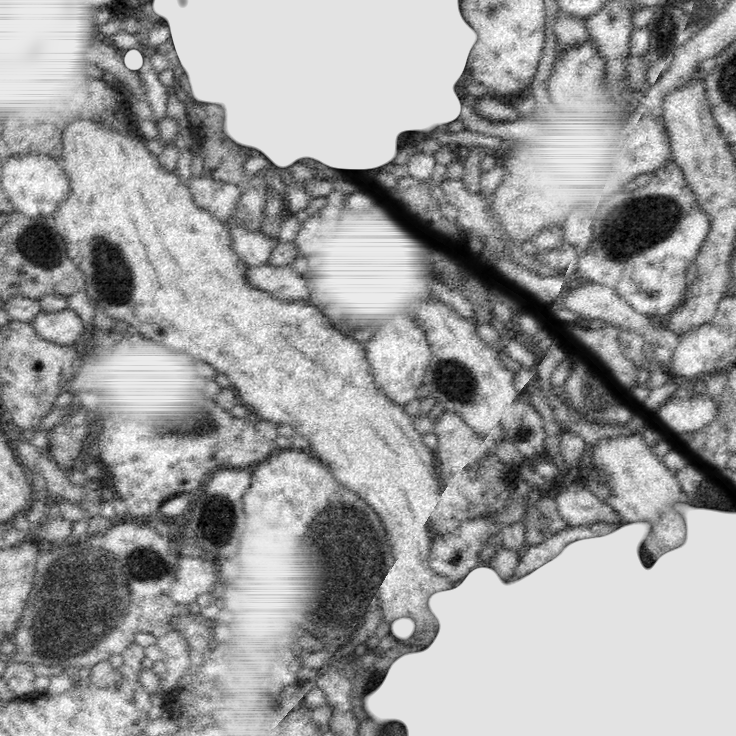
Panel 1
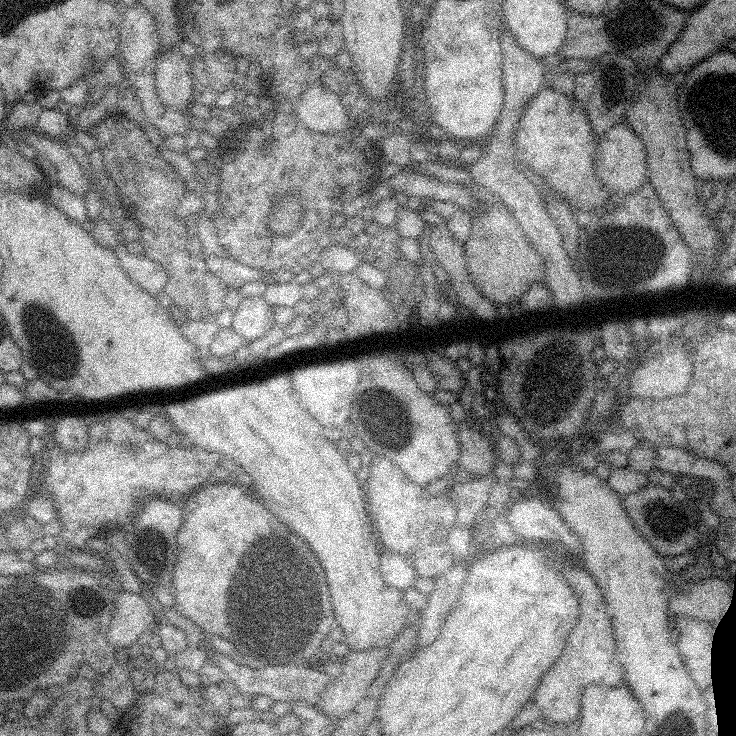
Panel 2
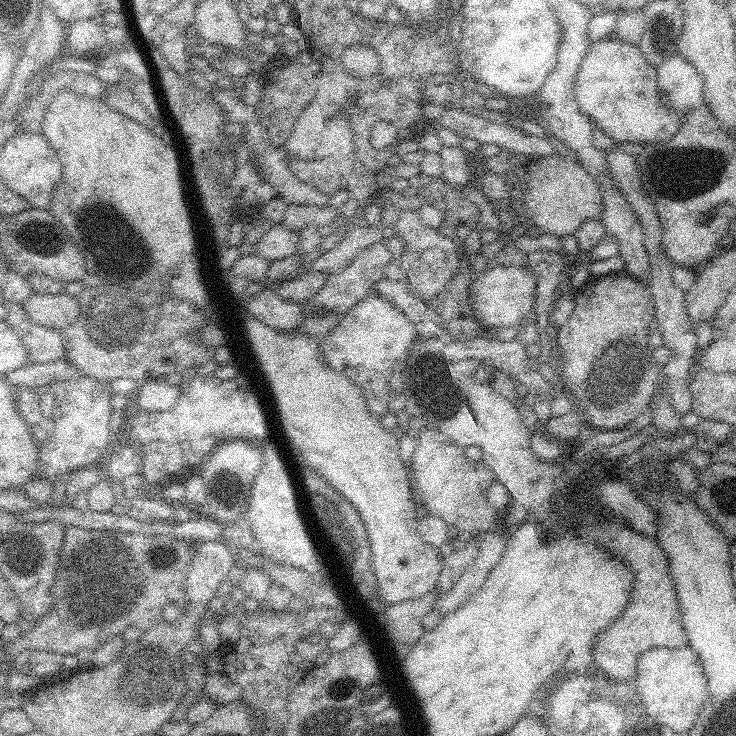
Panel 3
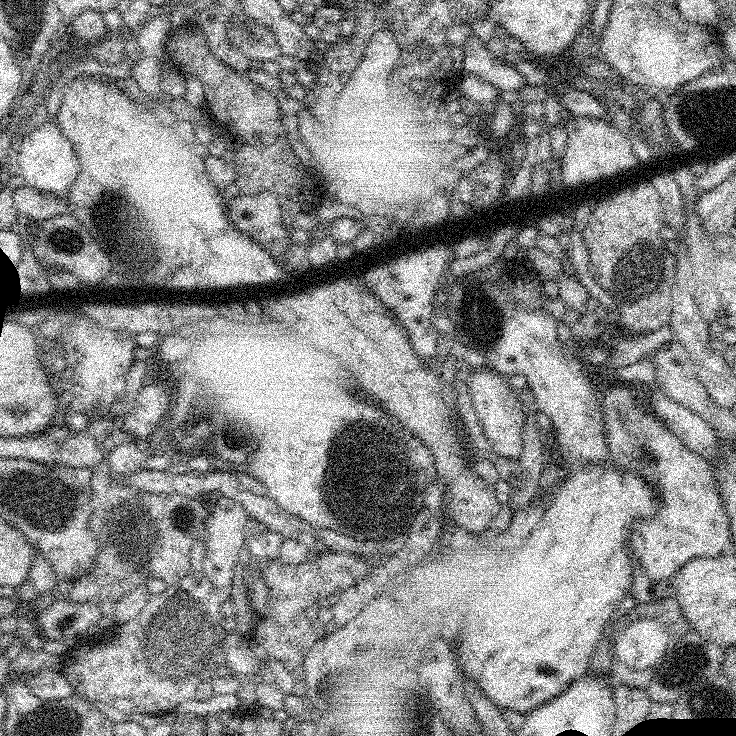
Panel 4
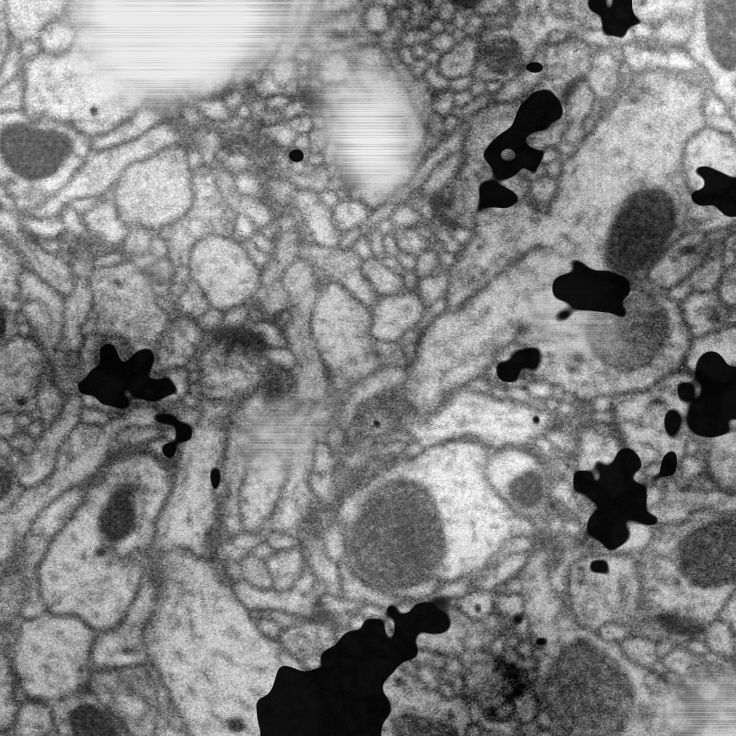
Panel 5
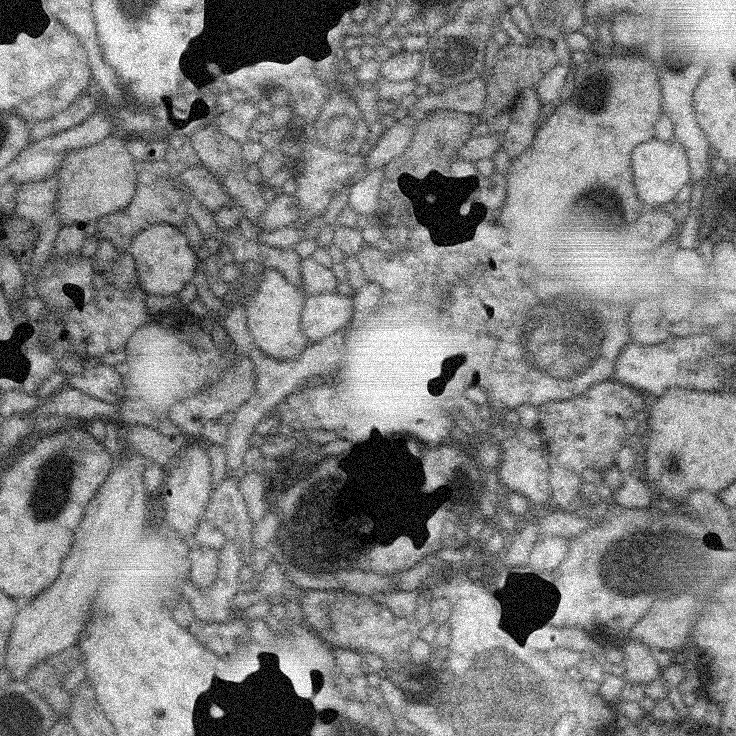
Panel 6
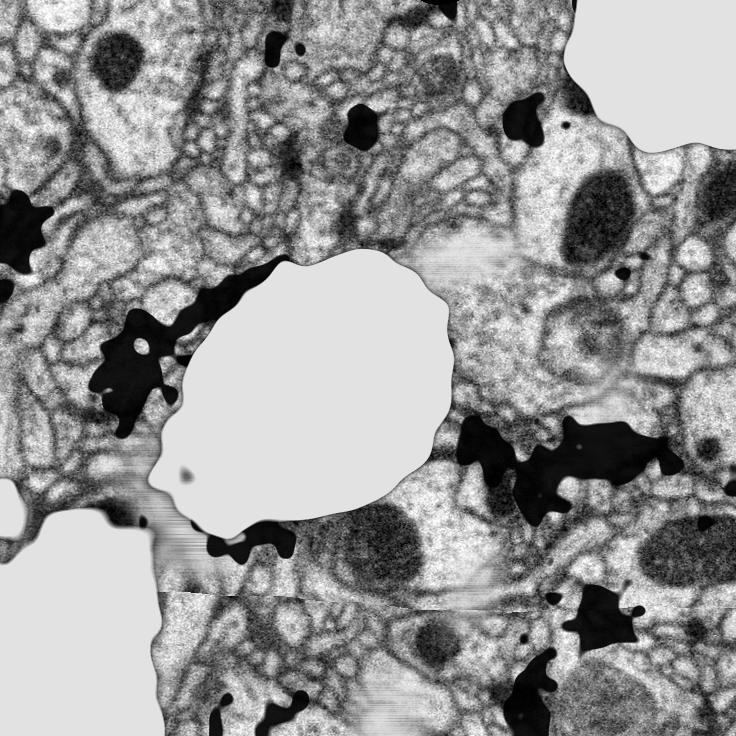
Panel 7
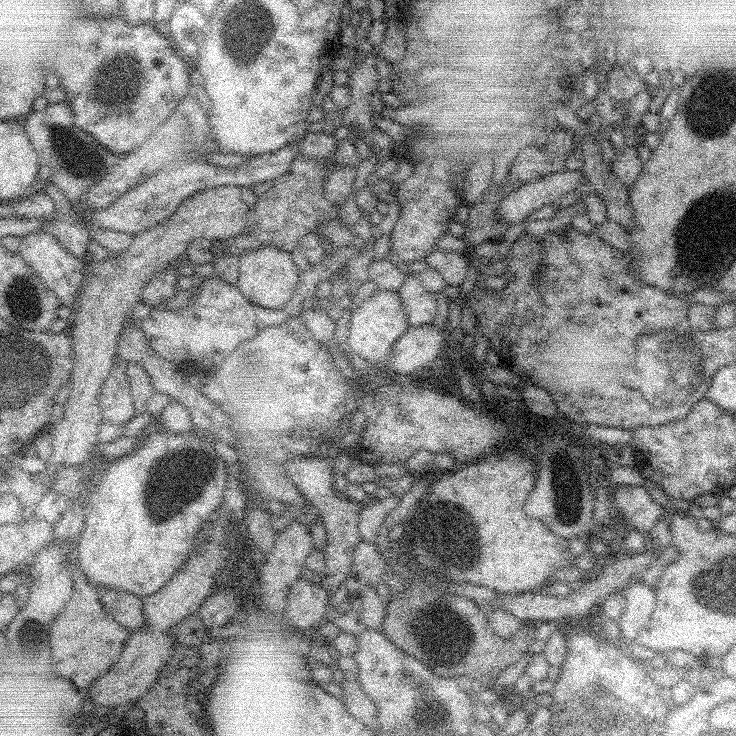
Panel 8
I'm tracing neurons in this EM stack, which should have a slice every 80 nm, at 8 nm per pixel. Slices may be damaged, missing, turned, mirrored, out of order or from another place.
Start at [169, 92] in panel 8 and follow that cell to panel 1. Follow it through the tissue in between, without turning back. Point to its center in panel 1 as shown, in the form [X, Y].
[576, 81]

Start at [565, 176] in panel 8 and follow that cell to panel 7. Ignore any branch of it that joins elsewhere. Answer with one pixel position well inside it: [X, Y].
[465, 169]

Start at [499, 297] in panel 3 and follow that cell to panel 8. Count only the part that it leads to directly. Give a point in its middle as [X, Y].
[267, 276]

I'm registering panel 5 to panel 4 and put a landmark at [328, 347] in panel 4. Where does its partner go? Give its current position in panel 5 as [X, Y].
[430, 417]

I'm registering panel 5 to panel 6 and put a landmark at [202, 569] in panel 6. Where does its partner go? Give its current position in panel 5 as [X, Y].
[275, 574]

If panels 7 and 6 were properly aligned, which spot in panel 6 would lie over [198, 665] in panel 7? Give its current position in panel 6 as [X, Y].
[101, 602]

